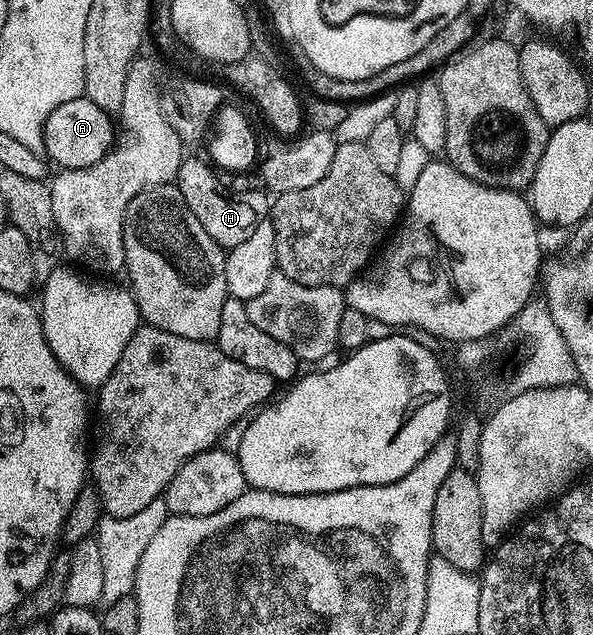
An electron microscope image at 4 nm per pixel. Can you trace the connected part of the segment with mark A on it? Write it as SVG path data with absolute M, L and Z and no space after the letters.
M84 95L76 99L68 99L68 103L60 103L60 107L56 107L56 111L52 111L52 115L48 115L48 119L44 123L44 153L53 164L54 161L58 164L59 170L92 167L97 161L104 159L115 144L115 118L109 113L100 111L100 107L96 107L96 103L92 103Z

